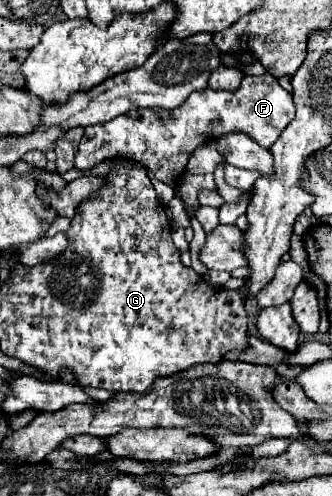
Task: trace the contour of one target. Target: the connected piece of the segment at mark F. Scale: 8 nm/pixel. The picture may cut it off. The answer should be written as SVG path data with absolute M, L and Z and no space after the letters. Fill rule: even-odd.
M272 74L252 78L244 76L242 82L244 84L236 92L212 92L210 88L198 90L190 94L188 100L178 106L178 110L130 110L128 114L122 114L110 122L86 128L78 146L76 168L90 170L96 164L116 156L134 158L142 166L148 166L158 180L176 188L188 156L202 142L232 132L244 132L260 146L270 148L296 114L292 96Z

